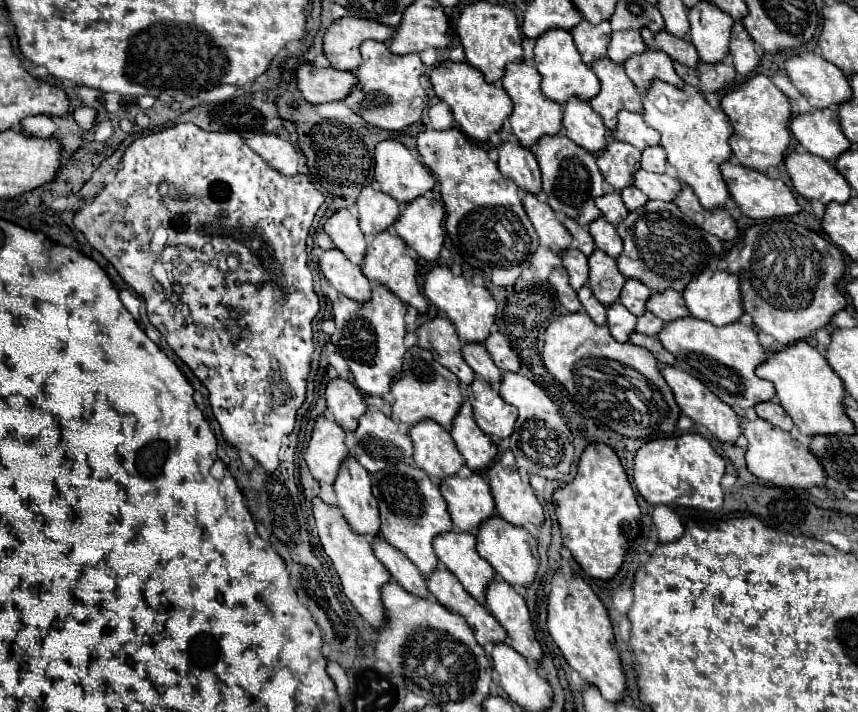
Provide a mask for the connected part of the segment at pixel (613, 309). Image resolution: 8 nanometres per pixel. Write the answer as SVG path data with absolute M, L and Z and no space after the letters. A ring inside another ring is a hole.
M611 303L607 307L607 327L617 341L625 343L629 341L629 333L635 331L635 315L629 313L621 303Z

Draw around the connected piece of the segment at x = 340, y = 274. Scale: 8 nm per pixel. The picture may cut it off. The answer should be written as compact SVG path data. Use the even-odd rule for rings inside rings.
M327 249L319 257L319 267L325 279L343 295L367 301L371 297L371 283L359 265L353 265L339 249Z

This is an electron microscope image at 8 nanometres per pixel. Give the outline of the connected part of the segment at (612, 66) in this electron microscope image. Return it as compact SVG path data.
M603 57L591 63L591 67L601 81L601 91L589 101L589 105L593 107L595 113L601 115L607 129L615 127L617 113L621 109L637 111L637 113L643 111L639 89L627 77L623 65L617 65L615 61Z

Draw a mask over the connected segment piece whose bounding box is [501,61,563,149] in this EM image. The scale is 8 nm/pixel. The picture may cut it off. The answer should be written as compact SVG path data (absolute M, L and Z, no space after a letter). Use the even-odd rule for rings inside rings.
M515 61L509 63L505 69L505 75L501 79L503 89L509 93L513 101L513 113L509 115L509 123L513 127L513 135L519 137L523 147L533 147L533 143L543 137L543 135L555 135L561 131L561 119L563 119L563 107L557 105L555 101L547 99L541 91L541 75L539 71L525 63L525 61Z

